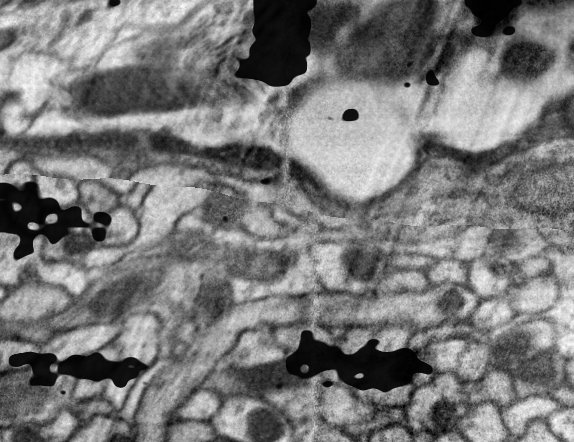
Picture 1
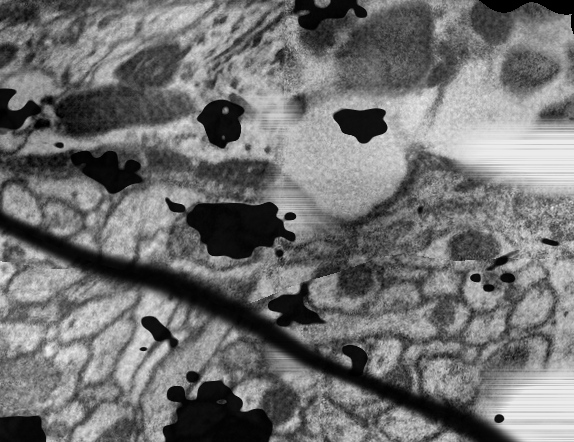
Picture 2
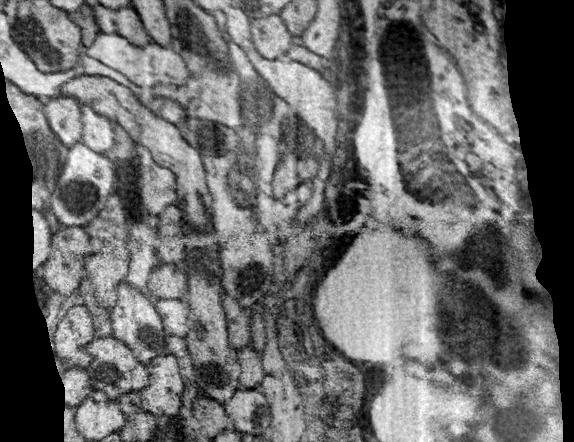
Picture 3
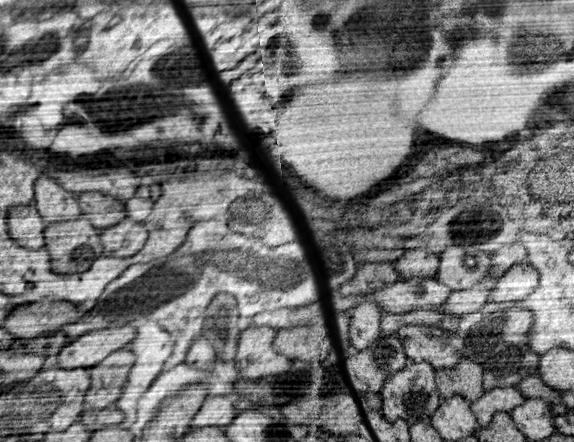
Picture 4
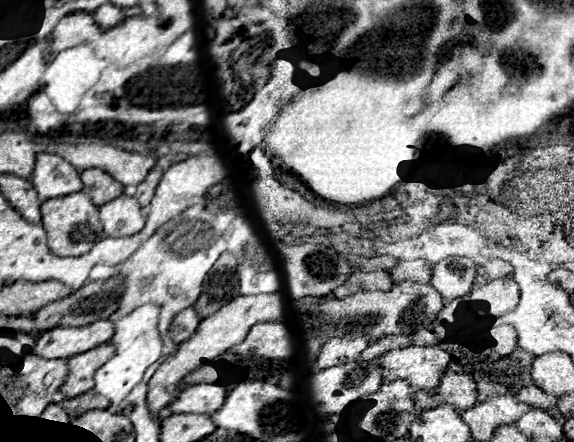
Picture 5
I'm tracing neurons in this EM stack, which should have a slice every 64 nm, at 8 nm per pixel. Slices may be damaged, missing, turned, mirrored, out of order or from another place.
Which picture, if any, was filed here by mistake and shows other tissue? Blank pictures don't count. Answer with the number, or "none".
none

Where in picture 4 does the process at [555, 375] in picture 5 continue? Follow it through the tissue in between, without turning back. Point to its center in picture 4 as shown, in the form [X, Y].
[567, 371]

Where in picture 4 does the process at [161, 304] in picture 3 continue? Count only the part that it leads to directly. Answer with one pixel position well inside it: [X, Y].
[366, 329]

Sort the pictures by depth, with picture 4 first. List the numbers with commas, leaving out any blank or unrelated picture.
4, 2, 1, 3, 5

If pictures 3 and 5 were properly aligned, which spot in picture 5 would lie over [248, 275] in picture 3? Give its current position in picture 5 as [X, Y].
[321, 268]

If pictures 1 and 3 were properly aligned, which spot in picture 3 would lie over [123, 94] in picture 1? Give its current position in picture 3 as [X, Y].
[401, 62]

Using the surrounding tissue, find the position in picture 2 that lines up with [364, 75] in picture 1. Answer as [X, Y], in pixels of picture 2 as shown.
[363, 83]

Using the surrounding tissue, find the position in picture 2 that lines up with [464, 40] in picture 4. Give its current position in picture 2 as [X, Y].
[463, 59]

